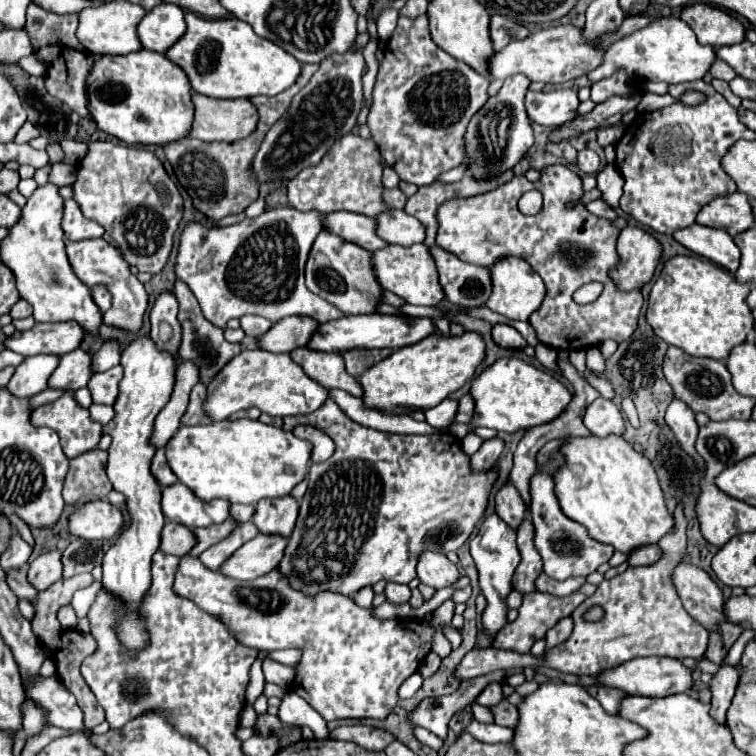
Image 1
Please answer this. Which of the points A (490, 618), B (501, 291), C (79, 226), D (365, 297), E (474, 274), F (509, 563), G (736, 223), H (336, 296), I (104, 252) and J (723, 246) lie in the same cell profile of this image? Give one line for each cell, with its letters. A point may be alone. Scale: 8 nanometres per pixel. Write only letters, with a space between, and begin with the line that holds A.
A F
B
C
D H
E
G
I
J

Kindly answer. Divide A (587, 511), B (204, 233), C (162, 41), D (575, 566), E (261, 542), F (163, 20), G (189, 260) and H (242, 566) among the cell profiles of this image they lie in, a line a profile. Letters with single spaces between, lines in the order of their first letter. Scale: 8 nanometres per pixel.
A
B G
C F
D
E H

